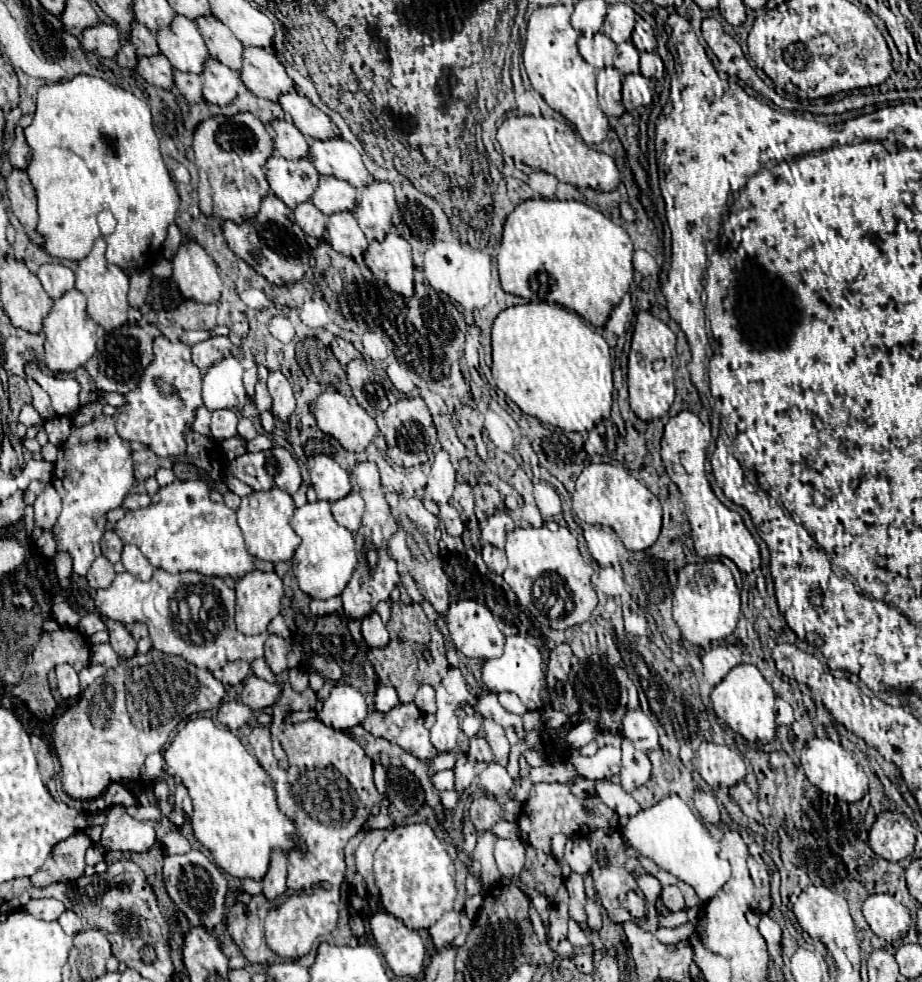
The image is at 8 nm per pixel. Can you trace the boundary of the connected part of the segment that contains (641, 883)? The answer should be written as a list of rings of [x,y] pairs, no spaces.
[[[644,873],[644,875],[636,877],[636,883],[644,891],[644,895],[646,895],[648,901],[656,901],[654,899],[654,889],[660,889],[660,881],[656,877],[652,877],[650,873]]]

